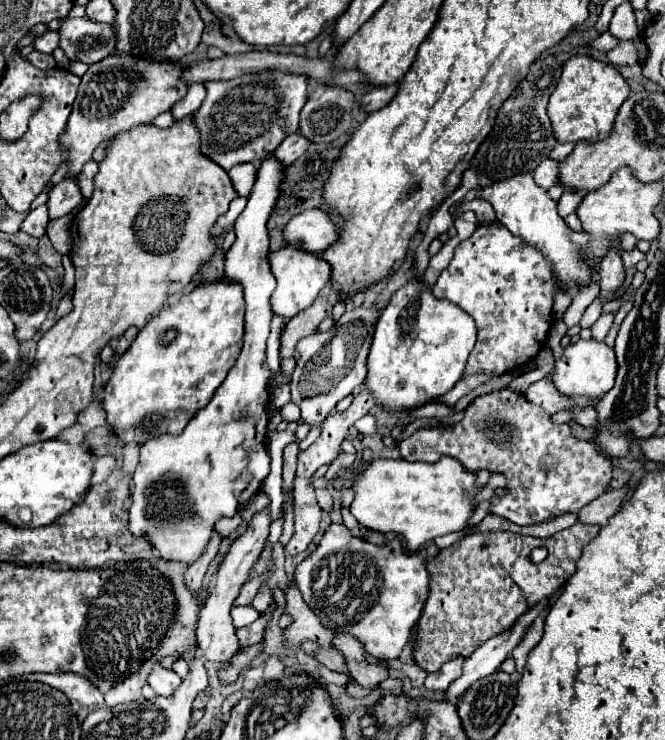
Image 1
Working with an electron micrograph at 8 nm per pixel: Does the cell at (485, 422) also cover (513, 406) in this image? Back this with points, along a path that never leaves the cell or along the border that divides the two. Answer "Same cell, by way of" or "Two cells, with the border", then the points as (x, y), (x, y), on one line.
Same cell, by way of (500, 416)

